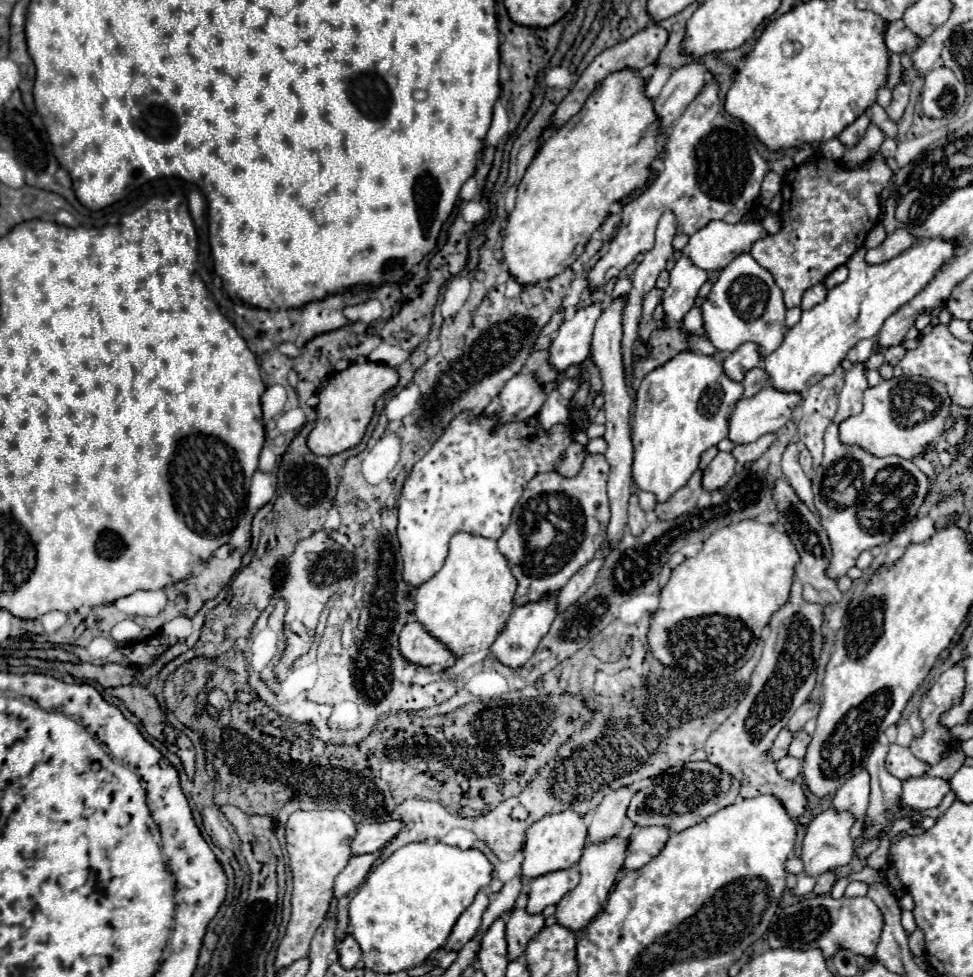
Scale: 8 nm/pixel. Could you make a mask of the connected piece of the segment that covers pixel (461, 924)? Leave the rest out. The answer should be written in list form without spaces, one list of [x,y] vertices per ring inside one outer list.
[[[478,893],[474,903],[460,915],[460,919],[456,921],[456,927],[452,931],[452,935],[448,937],[448,943],[444,943],[442,951],[460,951],[478,931],[480,923],[482,923],[482,913],[488,907],[488,897],[486,893]]]

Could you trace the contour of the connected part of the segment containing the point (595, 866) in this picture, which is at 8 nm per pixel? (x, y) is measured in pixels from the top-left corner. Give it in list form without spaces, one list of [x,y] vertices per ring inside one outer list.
[[[610,839],[606,843],[600,843],[600,845],[588,845],[576,865],[578,873],[580,873],[580,883],[568,891],[560,903],[556,905],[556,923],[570,929],[572,933],[578,933],[582,931],[596,915],[598,911],[602,909],[604,901],[608,899],[608,893],[616,881],[616,875],[618,871],[622,869],[622,863],[624,863],[624,857],[626,857],[626,845],[628,845],[628,839]]]

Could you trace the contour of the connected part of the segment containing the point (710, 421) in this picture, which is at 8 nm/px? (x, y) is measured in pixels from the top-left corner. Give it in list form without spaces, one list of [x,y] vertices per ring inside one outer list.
[[[688,349],[648,373],[636,391],[631,417],[631,439],[634,448],[632,479],[638,489],[652,491],[656,493],[658,501],[666,501],[674,495],[674,491],[684,487],[684,483],[698,469],[700,455],[708,447],[718,445],[718,441],[728,435],[728,421],[736,401],[742,397],[742,391],[742,383],[728,379],[728,375],[724,373],[722,361],[718,361],[718,353],[702,355],[698,351]]]

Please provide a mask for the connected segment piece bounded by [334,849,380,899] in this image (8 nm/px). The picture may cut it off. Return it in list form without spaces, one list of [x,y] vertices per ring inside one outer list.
[[[380,849],[376,853],[370,853],[370,855],[360,855],[360,857],[352,857],[346,865],[346,869],[336,877],[336,883],[334,883],[334,899],[340,899],[344,895],[348,895],[350,891],[358,889],[362,885],[362,881],[366,879],[374,859],[378,859],[380,855]]]

